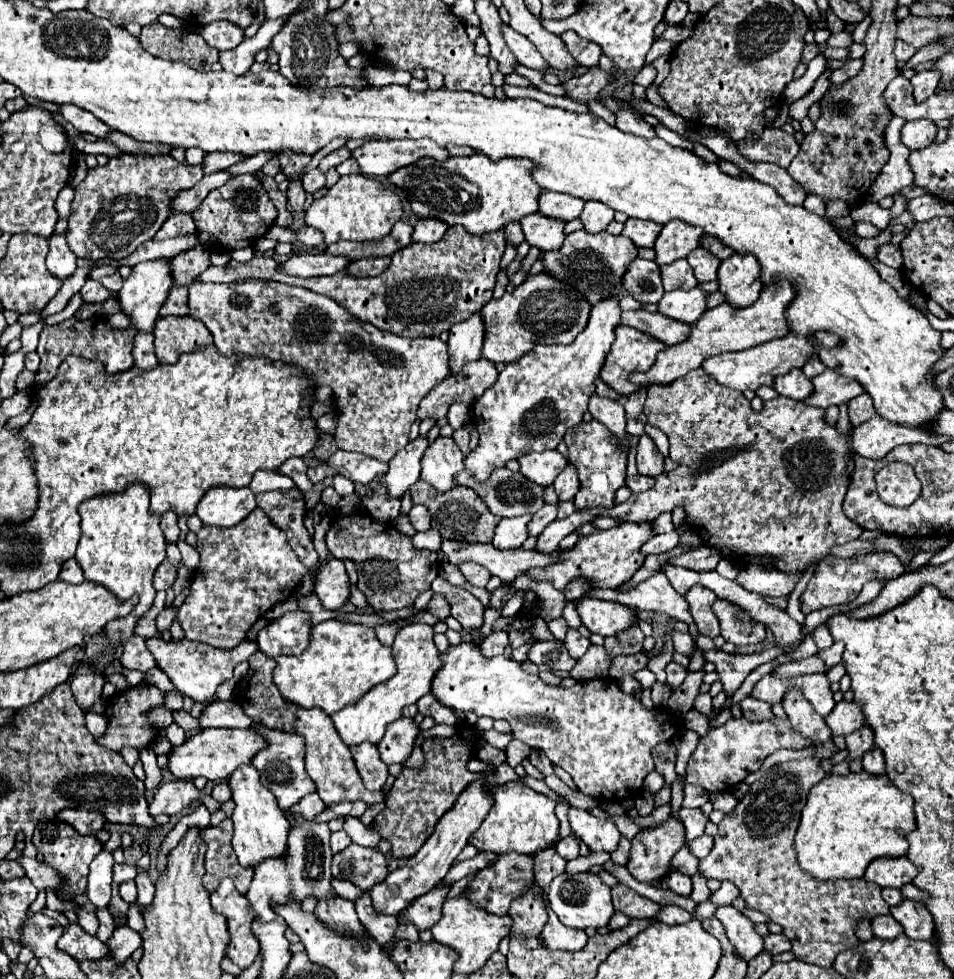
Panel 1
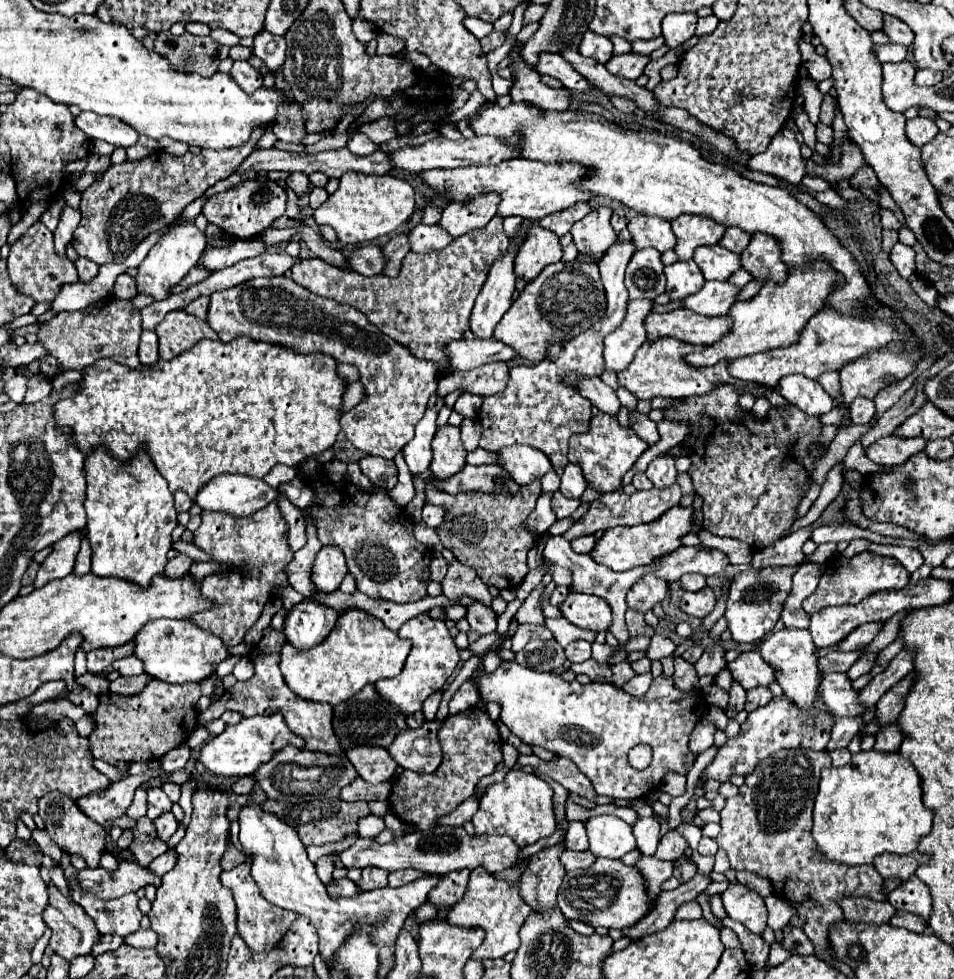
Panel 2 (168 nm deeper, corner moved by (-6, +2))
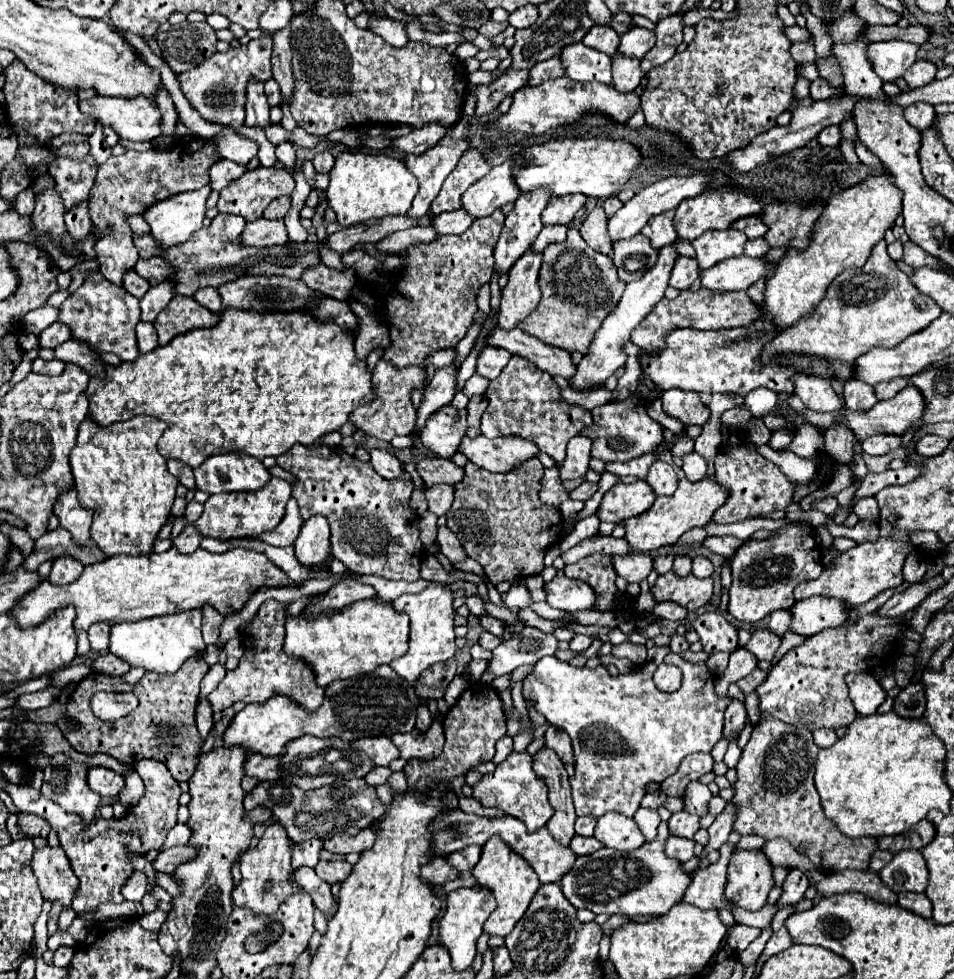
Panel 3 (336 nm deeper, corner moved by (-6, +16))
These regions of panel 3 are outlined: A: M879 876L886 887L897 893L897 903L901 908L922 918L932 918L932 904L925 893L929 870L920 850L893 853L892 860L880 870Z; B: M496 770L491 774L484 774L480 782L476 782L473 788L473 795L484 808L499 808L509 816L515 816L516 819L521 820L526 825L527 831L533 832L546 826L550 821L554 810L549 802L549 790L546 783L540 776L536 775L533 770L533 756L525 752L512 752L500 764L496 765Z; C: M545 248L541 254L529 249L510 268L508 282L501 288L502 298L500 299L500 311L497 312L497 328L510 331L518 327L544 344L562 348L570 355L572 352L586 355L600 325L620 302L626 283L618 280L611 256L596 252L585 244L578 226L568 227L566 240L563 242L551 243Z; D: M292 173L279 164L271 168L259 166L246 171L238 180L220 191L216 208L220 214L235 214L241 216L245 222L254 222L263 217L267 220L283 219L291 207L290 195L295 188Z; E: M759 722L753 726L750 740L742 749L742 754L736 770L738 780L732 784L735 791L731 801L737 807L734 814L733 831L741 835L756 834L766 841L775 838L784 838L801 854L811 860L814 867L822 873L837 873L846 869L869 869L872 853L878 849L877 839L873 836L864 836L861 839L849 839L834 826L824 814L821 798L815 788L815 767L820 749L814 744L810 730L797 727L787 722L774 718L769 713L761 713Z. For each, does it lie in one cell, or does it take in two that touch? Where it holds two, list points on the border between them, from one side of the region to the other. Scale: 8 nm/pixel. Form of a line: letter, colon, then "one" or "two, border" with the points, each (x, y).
A: two, border (924, 892), (900, 891), (897, 893)
B: one
C: two, border (544, 253), (537, 279), (540, 290), (539, 301), (518, 326)
D: two, border (289, 197), (287, 195), (276, 197), (263, 210), (263, 216)
E: one

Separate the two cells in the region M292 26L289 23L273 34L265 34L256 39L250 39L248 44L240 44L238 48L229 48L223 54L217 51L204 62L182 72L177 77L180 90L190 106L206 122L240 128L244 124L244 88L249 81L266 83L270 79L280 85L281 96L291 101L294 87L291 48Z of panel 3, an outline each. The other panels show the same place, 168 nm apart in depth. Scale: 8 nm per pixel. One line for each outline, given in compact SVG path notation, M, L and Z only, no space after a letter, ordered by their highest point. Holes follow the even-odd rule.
M291 23L271 34L273 39L271 55L273 79L280 85L281 96L287 101L291 101L294 87L291 37Z
M265 34L256 39L250 39L248 44L240 44L238 48L229 48L223 54L217 51L204 62L182 72L177 77L180 90L183 92L190 106L206 122L240 128L244 124L244 88L249 81L266 83L273 79L271 55L273 52L273 39L271 34Z

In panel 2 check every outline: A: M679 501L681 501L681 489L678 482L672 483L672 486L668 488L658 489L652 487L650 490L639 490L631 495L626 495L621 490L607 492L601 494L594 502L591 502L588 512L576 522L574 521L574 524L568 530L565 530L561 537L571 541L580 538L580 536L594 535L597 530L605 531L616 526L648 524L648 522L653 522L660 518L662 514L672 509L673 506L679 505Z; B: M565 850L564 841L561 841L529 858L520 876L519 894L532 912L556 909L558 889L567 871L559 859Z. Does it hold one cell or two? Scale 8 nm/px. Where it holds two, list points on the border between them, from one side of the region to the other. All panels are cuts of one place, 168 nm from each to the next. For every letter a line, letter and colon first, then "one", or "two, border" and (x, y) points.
A: one
B: one

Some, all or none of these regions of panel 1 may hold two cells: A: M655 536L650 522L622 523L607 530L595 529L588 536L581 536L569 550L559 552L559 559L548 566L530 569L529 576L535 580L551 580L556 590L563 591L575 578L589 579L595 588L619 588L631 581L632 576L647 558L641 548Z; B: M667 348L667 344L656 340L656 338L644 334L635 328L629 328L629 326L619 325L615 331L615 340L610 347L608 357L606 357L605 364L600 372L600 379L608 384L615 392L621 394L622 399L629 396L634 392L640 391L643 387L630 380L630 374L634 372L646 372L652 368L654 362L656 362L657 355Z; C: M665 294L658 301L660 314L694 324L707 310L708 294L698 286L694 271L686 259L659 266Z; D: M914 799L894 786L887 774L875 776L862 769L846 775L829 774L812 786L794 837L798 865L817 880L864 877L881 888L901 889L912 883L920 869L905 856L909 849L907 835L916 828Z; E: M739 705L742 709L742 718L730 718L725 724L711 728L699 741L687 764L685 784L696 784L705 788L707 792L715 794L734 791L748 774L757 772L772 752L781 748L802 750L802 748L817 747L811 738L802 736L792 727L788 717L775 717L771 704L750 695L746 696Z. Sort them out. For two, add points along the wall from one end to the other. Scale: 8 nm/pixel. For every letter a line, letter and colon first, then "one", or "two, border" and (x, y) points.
A: one
B: one
C: two, border (697, 286), (695, 285), (689, 289), (678, 288), (665, 292)
D: two, border (904, 855), (876, 857), (865, 868), (863, 876)
E: two, border (742, 717), (752, 721), (761, 721), (775, 717)

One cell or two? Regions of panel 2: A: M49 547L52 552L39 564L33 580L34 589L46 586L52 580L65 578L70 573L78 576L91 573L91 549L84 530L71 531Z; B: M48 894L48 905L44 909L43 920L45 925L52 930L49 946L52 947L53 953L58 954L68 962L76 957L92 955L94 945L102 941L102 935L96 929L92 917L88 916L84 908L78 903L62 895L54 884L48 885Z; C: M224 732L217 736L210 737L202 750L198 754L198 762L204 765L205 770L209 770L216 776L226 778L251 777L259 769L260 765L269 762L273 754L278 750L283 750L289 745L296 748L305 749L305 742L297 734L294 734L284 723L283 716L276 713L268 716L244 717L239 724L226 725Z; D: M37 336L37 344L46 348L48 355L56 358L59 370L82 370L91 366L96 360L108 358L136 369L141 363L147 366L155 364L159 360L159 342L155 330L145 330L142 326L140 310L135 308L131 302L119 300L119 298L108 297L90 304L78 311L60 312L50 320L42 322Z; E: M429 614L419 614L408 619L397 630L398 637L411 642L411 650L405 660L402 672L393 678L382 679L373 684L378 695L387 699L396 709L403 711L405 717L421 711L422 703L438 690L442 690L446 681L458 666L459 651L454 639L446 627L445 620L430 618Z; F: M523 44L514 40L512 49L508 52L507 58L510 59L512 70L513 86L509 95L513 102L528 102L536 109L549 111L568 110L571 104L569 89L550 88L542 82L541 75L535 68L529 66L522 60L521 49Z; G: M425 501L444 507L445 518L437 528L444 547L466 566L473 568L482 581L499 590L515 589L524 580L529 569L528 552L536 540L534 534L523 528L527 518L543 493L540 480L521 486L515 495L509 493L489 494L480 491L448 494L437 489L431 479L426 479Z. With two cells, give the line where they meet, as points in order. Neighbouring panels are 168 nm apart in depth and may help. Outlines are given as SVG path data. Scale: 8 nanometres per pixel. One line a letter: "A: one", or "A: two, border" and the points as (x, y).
A: two, border (83, 536), (74, 560), (73, 572)
B: one
C: one
D: two, border (143, 329), (137, 347), (140, 363)
E: one
F: one
G: one

